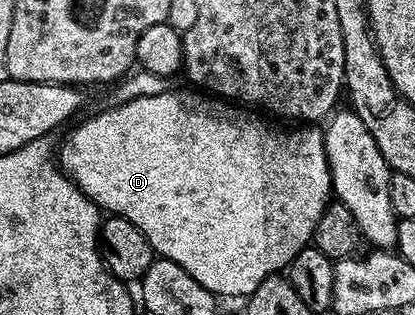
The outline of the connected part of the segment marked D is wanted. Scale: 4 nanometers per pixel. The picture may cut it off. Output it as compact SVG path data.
M168 91L112 104L110 106L112 109L107 109L104 113L99 113L96 117L81 122L68 135L67 142L60 149L58 146L57 157L67 176L75 182L76 187L95 206L103 211L108 209L106 211L108 214L129 219L129 223L133 223L133 227L137 227L137 231L141 231L141 235L145 235L145 239L149 239L151 250L162 260L177 263L177 267L189 271L189 275L193 275L193 279L197 279L197 283L201 283L201 287L214 293L216 298L240 297L240 299L246 299L253 291L257 291L257 287L261 287L261 283L266 277L276 276L280 271L286 270L295 256L312 244L317 219L321 219L323 210L327 208L329 198L333 193L331 172L325 155L323 129L319 127L295 127L295 130L274 129L273 126L266 125L262 121L262 119L264 120L262 116L251 111L244 111L238 104L214 95L204 96L199 91L191 92L195 93Z

